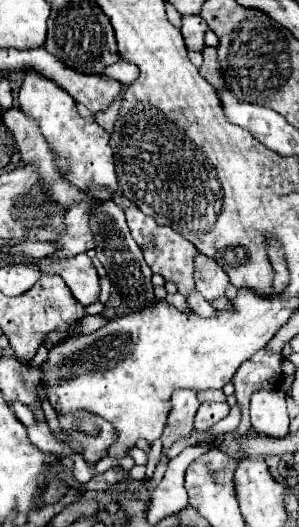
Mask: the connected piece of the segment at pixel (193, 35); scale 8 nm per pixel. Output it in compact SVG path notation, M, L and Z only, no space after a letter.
M184 16L182 18L182 36L184 36L186 48L202 52L206 46L206 42L204 42L206 30L208 30L208 24L200 16Z

